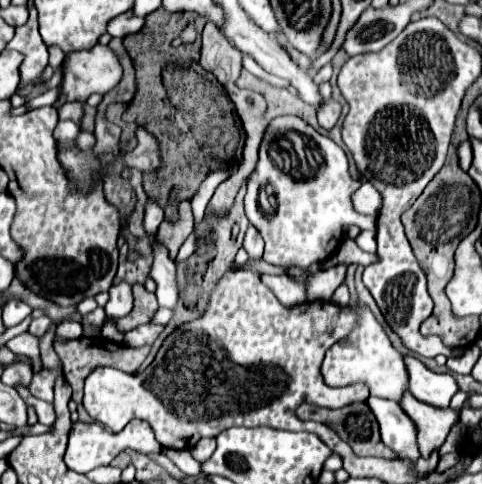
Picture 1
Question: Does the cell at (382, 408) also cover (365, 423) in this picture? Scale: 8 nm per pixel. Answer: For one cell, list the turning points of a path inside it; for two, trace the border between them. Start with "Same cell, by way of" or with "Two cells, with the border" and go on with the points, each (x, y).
Two cells, with the border (366, 402), (366, 405), (368, 405), (378, 422), (379, 432), (384, 445), (395, 451), (397, 458)

